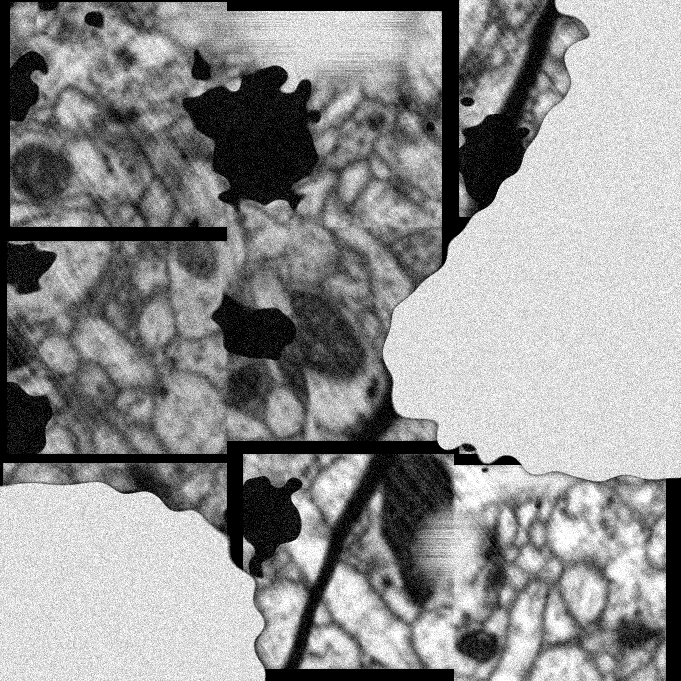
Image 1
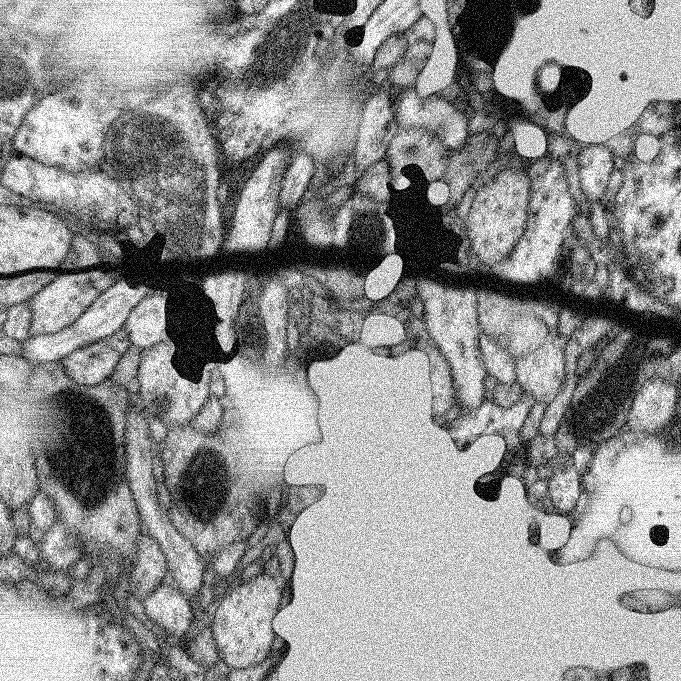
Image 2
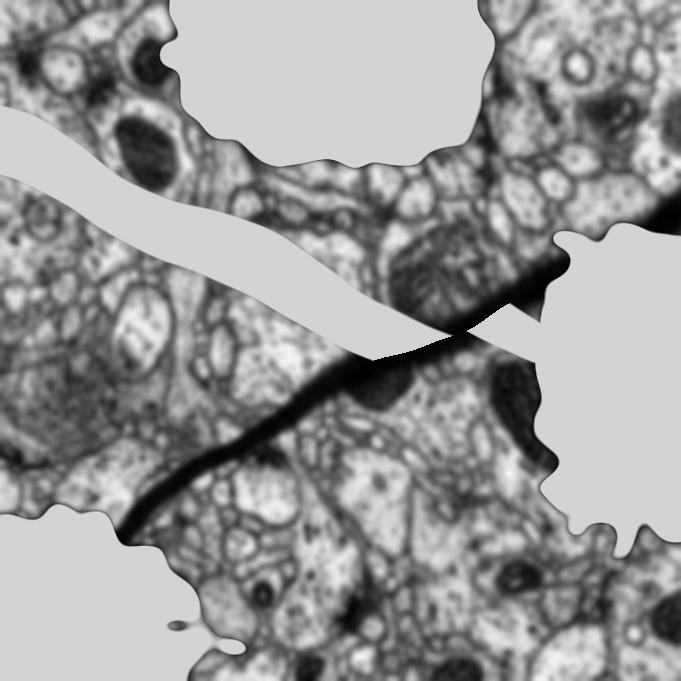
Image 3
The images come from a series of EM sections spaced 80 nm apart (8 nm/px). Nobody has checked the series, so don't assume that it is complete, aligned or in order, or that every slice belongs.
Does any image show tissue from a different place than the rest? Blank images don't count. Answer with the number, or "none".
3

